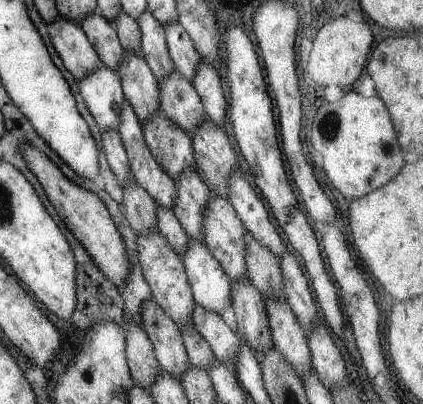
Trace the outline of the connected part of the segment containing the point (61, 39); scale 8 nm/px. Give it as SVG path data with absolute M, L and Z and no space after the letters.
M58 16L58 19L47 27L56 53L60 55L64 67L76 81L84 79L100 67L100 58L81 25Z

